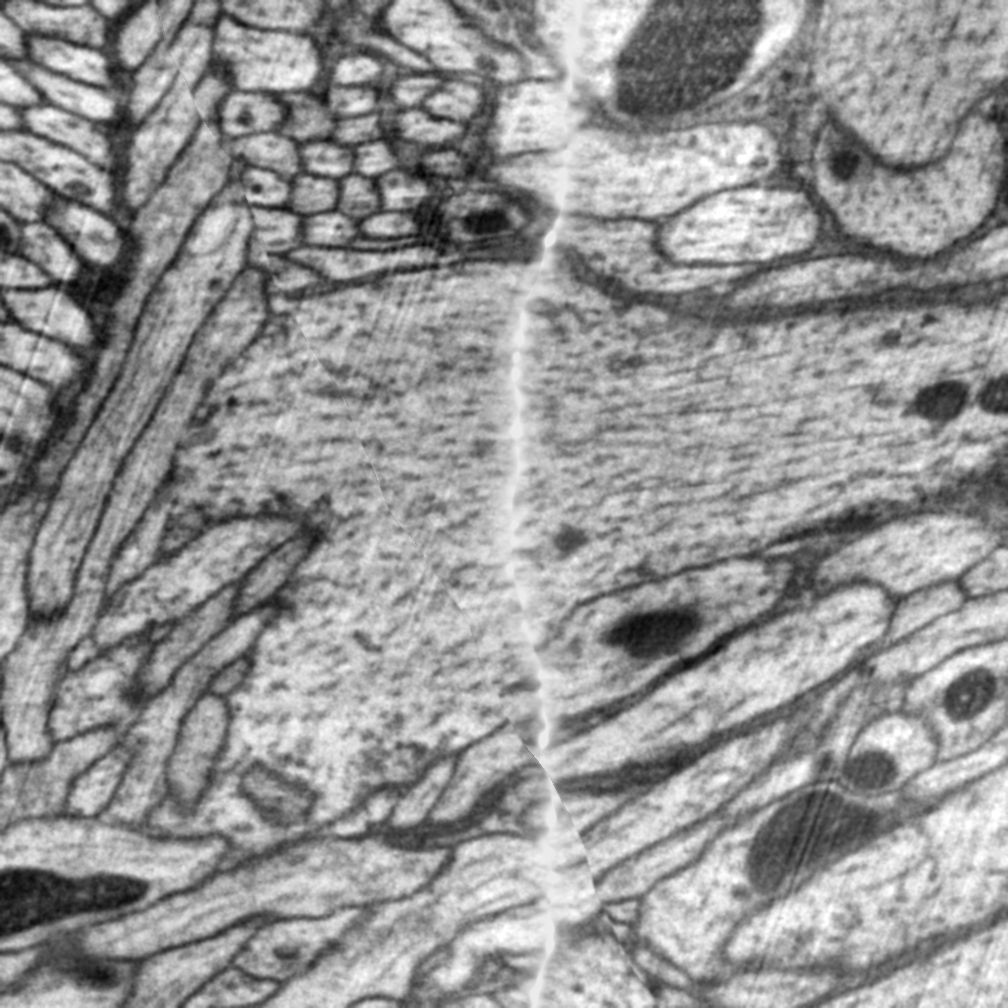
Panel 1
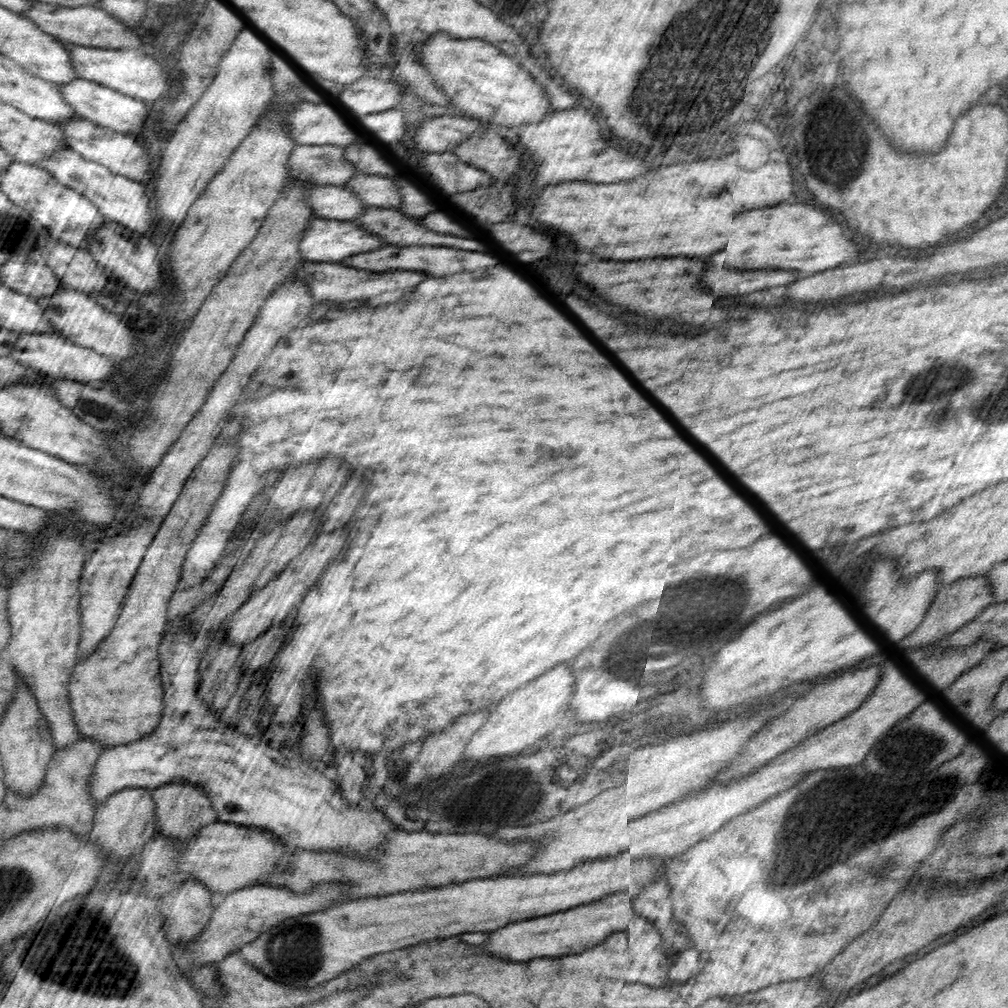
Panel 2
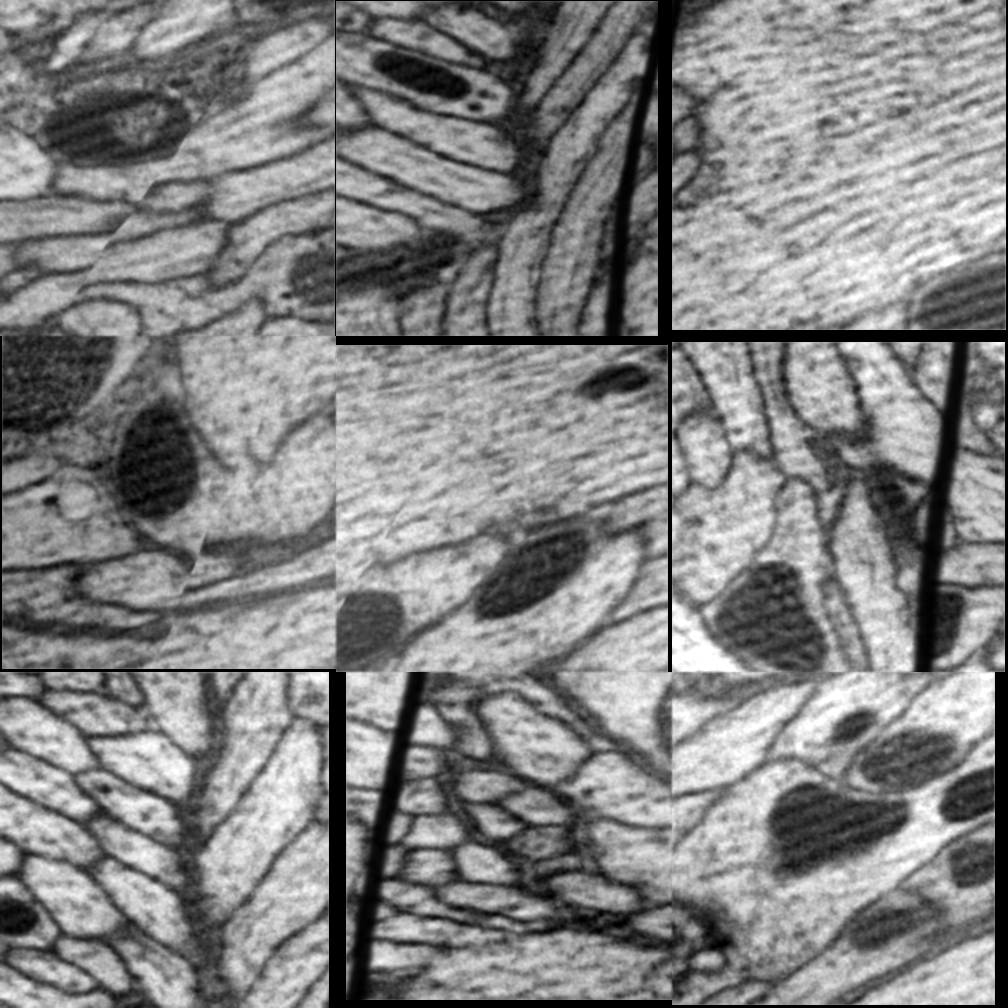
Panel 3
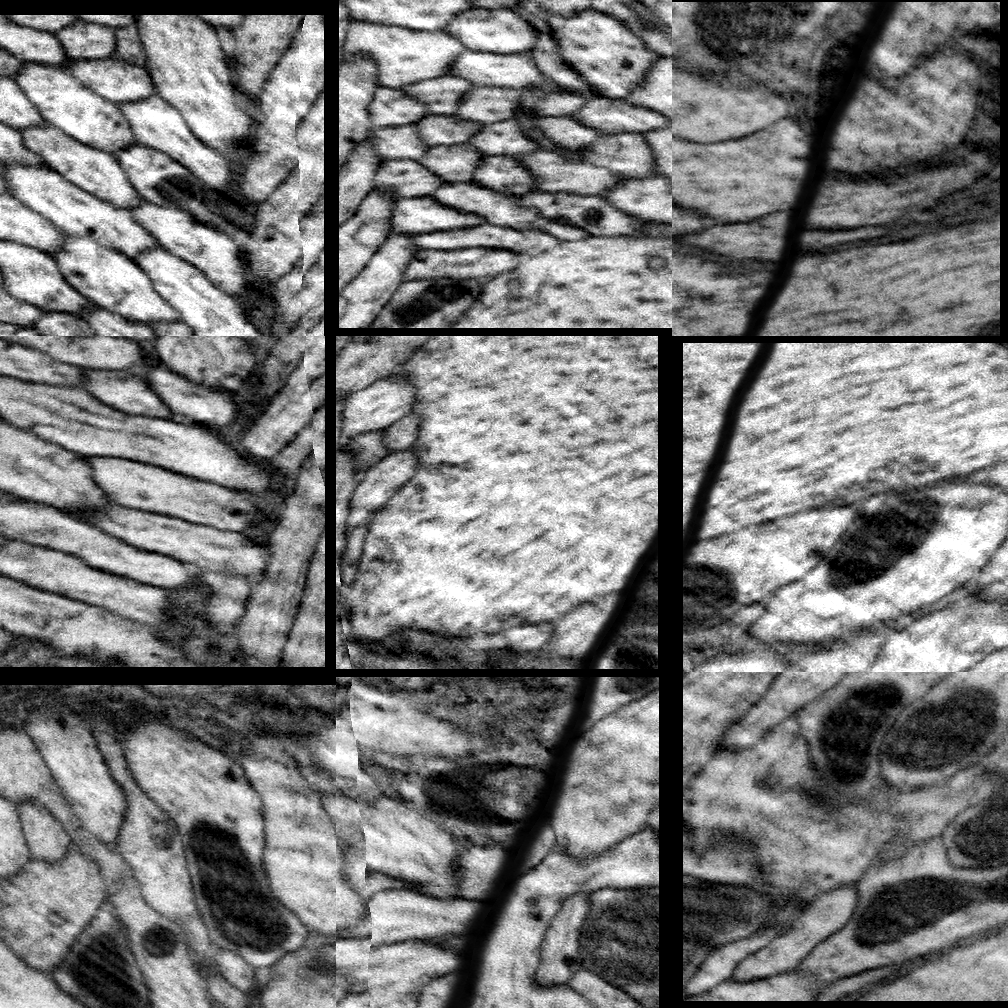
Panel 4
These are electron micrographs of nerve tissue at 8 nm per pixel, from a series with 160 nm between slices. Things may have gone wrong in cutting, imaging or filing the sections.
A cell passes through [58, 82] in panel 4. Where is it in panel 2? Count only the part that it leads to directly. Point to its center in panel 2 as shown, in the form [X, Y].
[41, 55]

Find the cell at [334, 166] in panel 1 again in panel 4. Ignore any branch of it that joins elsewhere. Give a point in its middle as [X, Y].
[439, 130]

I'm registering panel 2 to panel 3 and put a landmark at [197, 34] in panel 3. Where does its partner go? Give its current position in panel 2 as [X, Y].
[560, 704]

